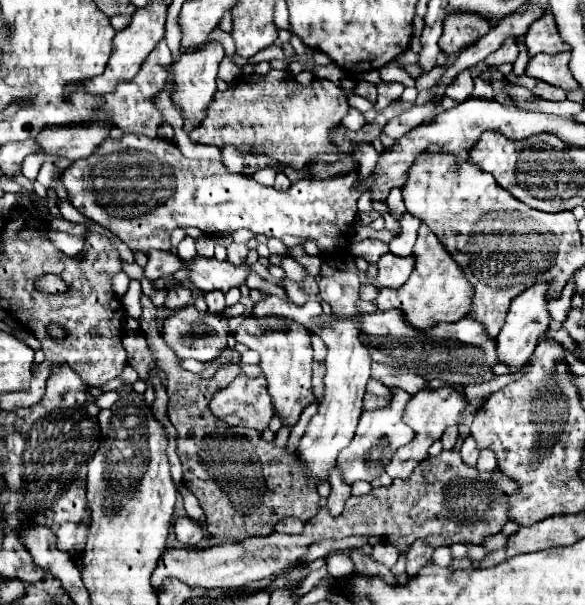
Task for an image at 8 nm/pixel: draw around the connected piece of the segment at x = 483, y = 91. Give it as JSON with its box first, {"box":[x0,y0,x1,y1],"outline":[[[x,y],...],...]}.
{"box":[472,77,493,99],"outline":[[[480,77],[474,79],[476,85],[472,97],[481,98],[481,99],[493,99],[493,88],[491,83],[483,81]]]}

